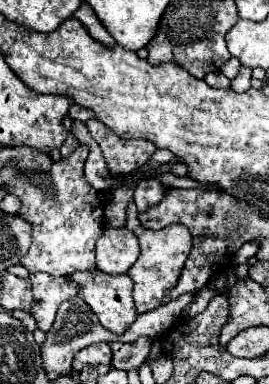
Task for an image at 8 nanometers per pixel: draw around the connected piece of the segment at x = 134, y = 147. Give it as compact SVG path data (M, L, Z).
M90 119L86 121L86 127L90 131L90 135L94 137L94 141L100 145L108 171L112 175L126 175L138 167L142 167L150 155L156 151L156 147L152 147L152 143L144 141L144 139L136 139L136 141L124 141L120 139L116 133L108 131L108 127L104 127L104 123Z

